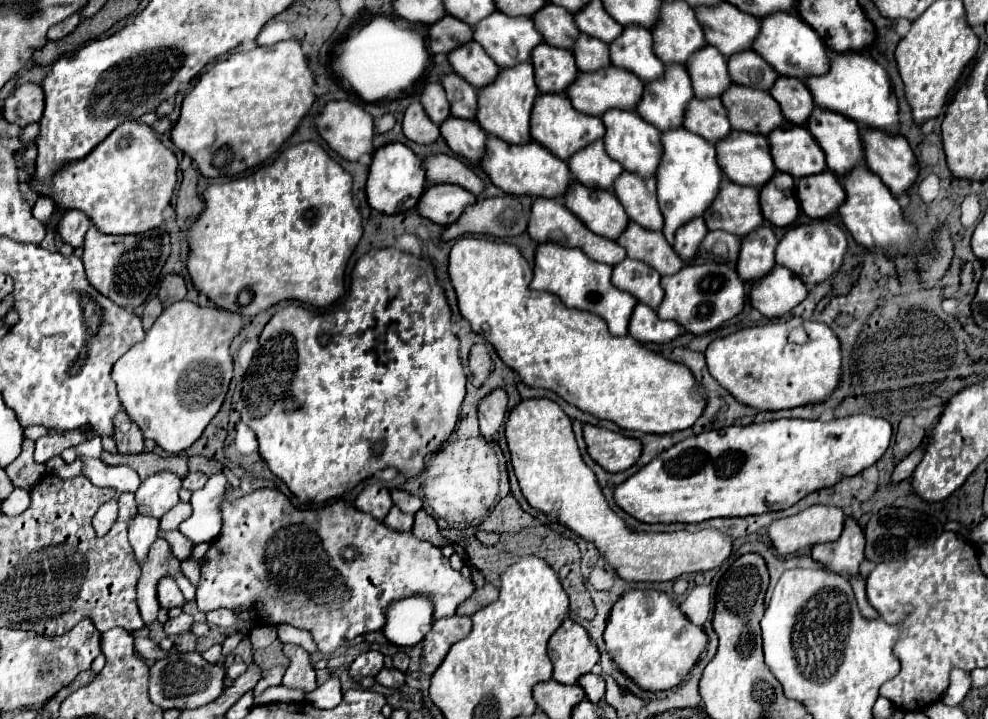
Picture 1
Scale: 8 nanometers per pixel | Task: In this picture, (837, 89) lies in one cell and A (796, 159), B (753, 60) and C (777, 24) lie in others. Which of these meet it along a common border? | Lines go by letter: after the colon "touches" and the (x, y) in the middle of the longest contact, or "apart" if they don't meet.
A: apart
B: apart
C: touches (826, 73)

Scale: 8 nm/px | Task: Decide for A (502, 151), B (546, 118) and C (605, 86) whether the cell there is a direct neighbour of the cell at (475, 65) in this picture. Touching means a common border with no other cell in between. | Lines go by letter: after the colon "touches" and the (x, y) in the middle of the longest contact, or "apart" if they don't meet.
A: apart
B: apart
C: apart

